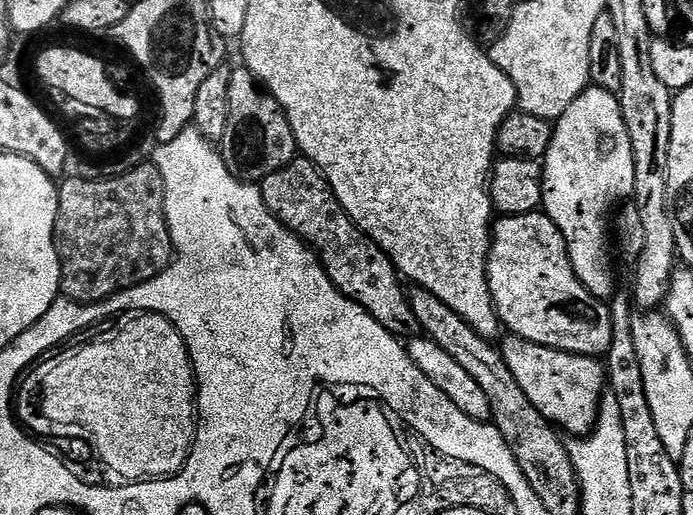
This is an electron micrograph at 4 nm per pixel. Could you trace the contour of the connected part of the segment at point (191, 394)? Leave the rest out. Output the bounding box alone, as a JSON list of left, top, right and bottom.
[20,312,196,481]

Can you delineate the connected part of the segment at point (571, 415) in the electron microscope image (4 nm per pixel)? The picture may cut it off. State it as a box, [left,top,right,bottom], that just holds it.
[498,334,606,438]

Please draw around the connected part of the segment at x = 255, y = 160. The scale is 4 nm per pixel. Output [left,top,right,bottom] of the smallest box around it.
[222,66,298,182]

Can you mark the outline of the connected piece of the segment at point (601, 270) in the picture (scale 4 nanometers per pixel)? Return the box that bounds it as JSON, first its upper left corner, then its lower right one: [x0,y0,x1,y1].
[542,86,634,302]

